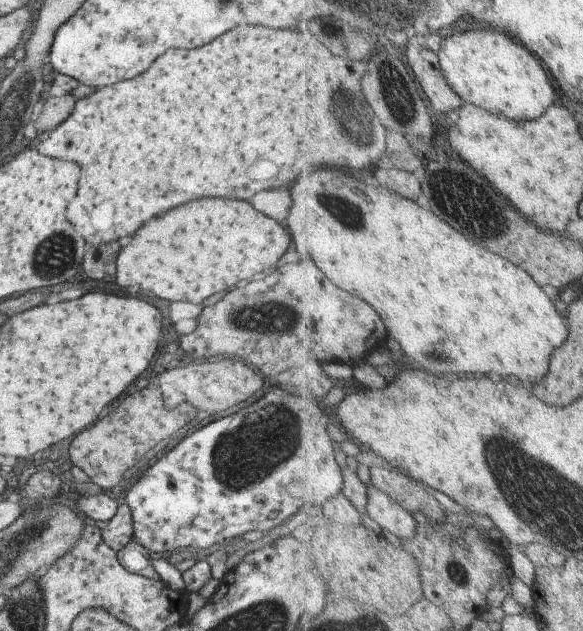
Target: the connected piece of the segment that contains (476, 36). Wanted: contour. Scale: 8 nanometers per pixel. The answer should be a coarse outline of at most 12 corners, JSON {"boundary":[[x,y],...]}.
{"boundary":[[506,34],[438,52],[456,94],[528,122],[556,100],[540,60]]}

